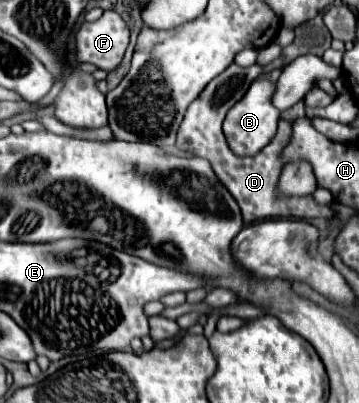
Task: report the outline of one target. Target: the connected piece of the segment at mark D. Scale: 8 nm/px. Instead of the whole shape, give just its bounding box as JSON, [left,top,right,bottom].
[176,59,332,225]

